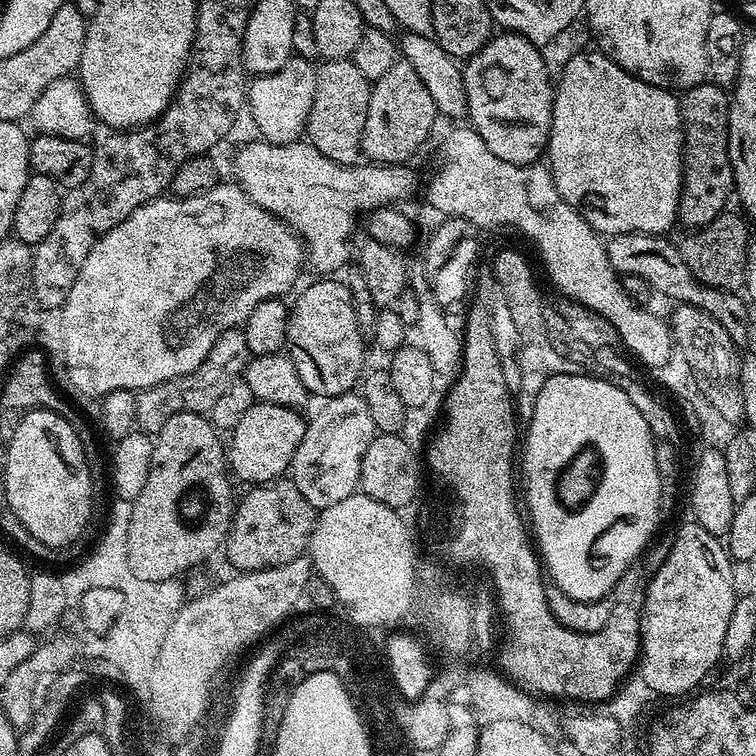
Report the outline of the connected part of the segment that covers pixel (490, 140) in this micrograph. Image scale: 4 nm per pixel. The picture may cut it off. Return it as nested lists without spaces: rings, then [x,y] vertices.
[[[496,26],[491,29],[475,48],[463,53],[458,60],[458,71],[463,89],[463,97],[458,108],[464,111],[463,123],[486,146],[494,158],[524,162],[528,155],[539,149],[544,139],[544,127],[548,124],[549,81],[542,74],[540,49],[537,41],[532,40],[520,28]]]

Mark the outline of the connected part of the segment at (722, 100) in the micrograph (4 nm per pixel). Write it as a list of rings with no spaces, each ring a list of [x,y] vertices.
[[[701,78],[688,84],[679,93],[680,113],[682,114],[682,134],[684,135],[684,177],[680,187],[680,205],[676,211],[679,223],[685,224],[685,229],[695,230],[714,222],[721,212],[729,207],[728,199],[734,196],[732,183],[732,167],[728,157],[726,142],[726,98],[725,89],[719,88],[713,80]]]

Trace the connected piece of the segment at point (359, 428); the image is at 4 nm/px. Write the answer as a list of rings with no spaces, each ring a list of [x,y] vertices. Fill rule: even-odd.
[[[359,391],[344,392],[341,396],[329,396],[324,404],[304,425],[302,442],[298,442],[298,450],[294,450],[292,464],[287,470],[292,484],[298,486],[298,494],[306,498],[306,502],[319,509],[334,506],[334,502],[342,502],[342,498],[350,498],[360,487],[360,471],[362,470],[362,454],[366,454],[366,446],[377,436],[374,418],[370,418],[370,410],[366,406]]]

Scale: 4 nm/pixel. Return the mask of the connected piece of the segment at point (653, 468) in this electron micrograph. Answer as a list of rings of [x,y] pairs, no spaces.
[[[567,371],[560,376],[551,376],[540,387],[540,392],[534,402],[532,415],[527,417],[528,433],[525,436],[523,433],[522,436],[522,456],[524,452],[524,488],[522,484],[522,492],[523,495],[524,492],[528,495],[529,513],[527,512],[527,515],[530,517],[530,528],[534,533],[534,540],[538,545],[543,567],[546,569],[551,583],[562,589],[572,599],[596,600],[602,599],[611,591],[613,586],[620,581],[626,569],[641,559],[642,553],[640,551],[648,543],[649,547],[657,535],[656,523],[660,520],[660,508],[662,508],[658,466],[655,465],[657,441],[652,435],[650,426],[642,418],[642,411],[638,410],[633,402],[630,402],[630,398],[626,396],[624,391],[611,380],[601,378],[596,374],[590,374],[590,376],[572,375],[571,371]]]

